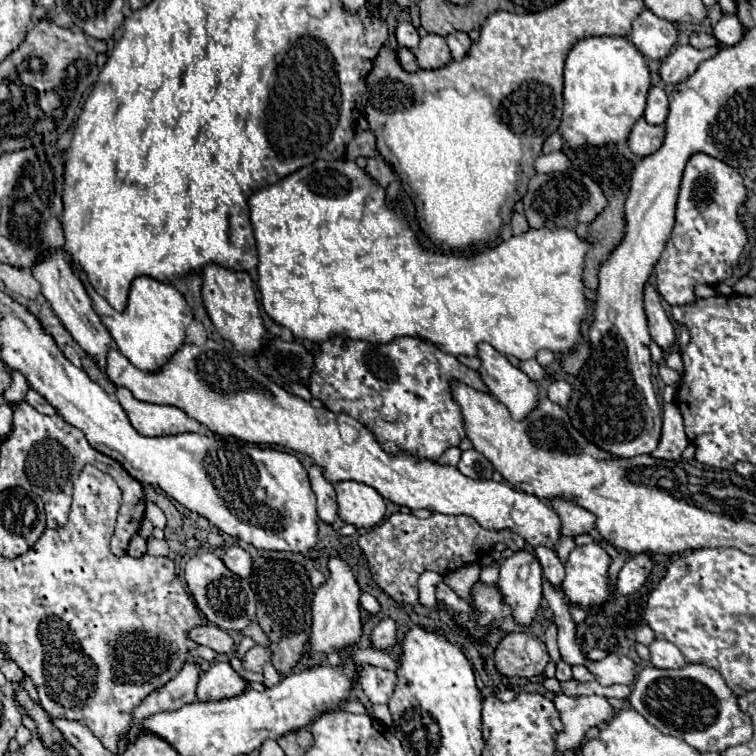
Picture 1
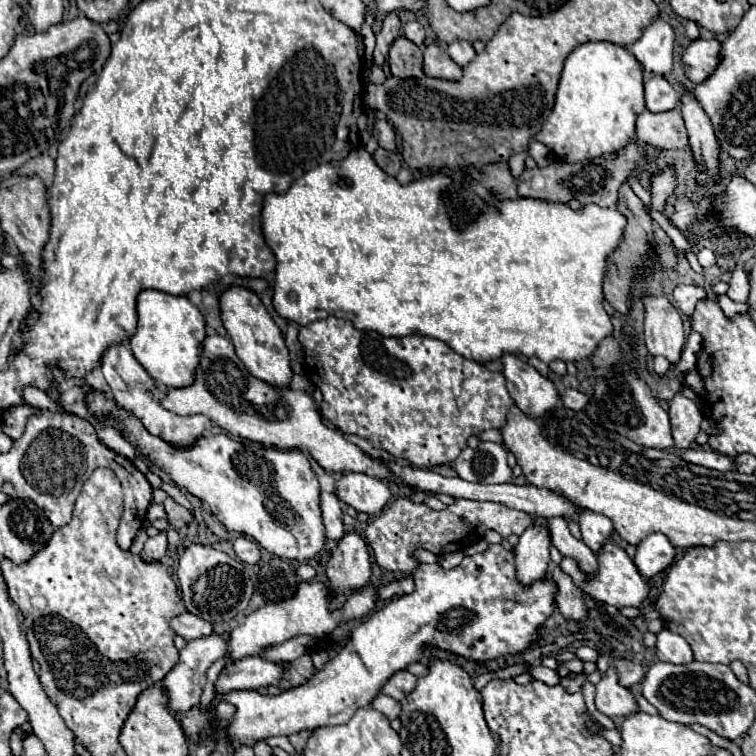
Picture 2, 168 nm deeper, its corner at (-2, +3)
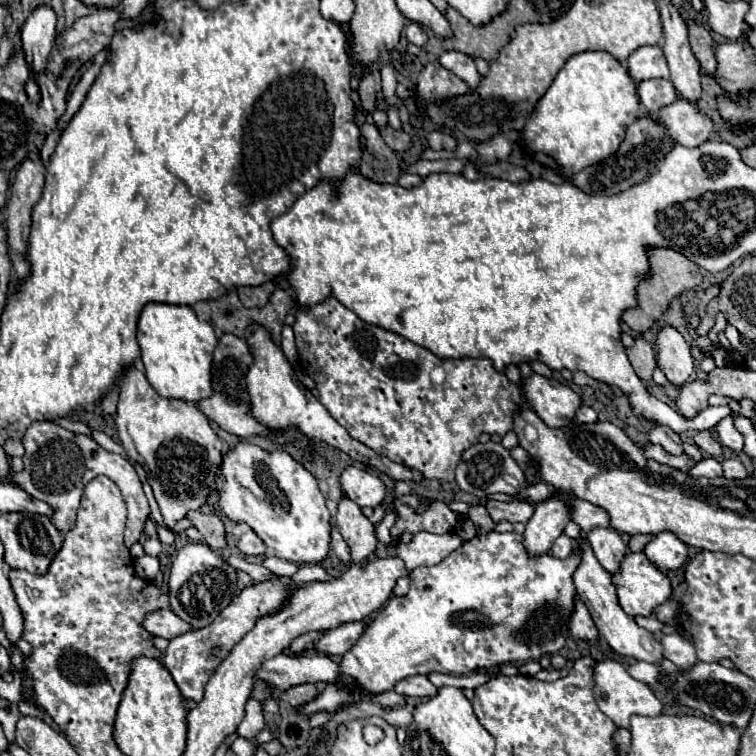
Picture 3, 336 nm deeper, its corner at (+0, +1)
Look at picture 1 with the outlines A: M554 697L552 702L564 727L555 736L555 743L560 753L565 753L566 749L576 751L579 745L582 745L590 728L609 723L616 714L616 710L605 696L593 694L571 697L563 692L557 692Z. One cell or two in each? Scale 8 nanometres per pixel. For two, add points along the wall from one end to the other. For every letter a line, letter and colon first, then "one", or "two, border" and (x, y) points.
A: one

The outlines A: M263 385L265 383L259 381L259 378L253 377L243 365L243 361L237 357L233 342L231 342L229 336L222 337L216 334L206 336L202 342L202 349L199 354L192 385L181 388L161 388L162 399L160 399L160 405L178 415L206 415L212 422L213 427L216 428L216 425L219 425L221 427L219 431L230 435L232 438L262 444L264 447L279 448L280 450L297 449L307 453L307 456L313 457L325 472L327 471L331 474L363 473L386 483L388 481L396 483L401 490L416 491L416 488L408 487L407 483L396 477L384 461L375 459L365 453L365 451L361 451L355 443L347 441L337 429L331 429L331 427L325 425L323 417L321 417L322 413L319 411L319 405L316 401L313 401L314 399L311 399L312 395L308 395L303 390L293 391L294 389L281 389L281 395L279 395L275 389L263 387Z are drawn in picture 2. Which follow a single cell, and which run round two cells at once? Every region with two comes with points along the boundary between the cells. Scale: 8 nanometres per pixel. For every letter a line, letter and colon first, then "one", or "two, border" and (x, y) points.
A: one

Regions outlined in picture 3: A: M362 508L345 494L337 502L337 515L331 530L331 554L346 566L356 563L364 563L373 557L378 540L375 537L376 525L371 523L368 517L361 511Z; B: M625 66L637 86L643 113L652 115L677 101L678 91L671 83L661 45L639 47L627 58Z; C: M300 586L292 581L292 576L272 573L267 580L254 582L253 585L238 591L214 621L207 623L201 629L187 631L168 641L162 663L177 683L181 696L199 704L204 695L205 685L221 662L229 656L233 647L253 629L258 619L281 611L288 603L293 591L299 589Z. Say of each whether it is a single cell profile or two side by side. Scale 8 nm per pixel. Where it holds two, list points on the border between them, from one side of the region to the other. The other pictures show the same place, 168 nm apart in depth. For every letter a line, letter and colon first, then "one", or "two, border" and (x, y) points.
A: two, border (333, 525), (349, 548), (351, 563)
B: two, border (669, 78), (646, 78), (636, 84)
C: one

